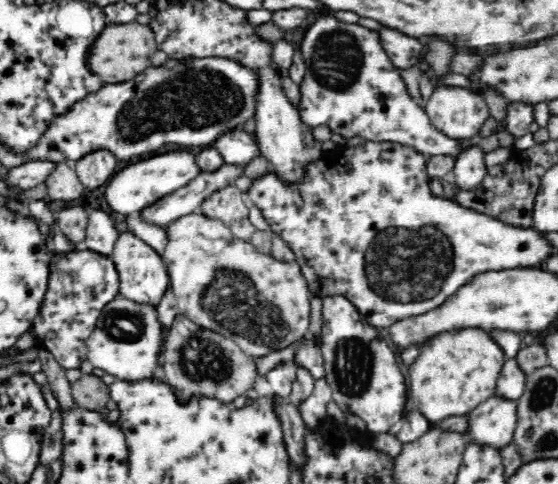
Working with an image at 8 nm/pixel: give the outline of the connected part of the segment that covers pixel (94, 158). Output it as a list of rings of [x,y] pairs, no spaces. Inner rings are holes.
[[[95,150],[72,163],[72,166],[85,189],[93,189],[108,183],[117,171],[117,161],[113,152]]]

